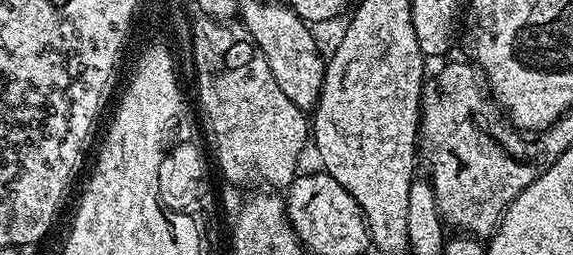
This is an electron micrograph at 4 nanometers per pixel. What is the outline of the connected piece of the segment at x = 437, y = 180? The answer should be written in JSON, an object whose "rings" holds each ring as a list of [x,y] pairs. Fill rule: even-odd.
{"rings":[[[469,60],[454,61],[446,65],[434,78],[427,80],[422,86],[422,104],[420,106],[420,157],[430,161],[428,176],[436,191],[436,203],[447,226],[455,225],[455,230],[475,239],[489,239],[494,236],[506,208],[530,186],[530,169],[526,165],[514,165],[506,153],[498,153],[494,145],[490,145],[490,153],[478,145],[478,133],[470,129],[470,121],[474,121],[474,109],[478,109],[478,101],[482,101],[482,92],[488,88],[481,72]]]}

